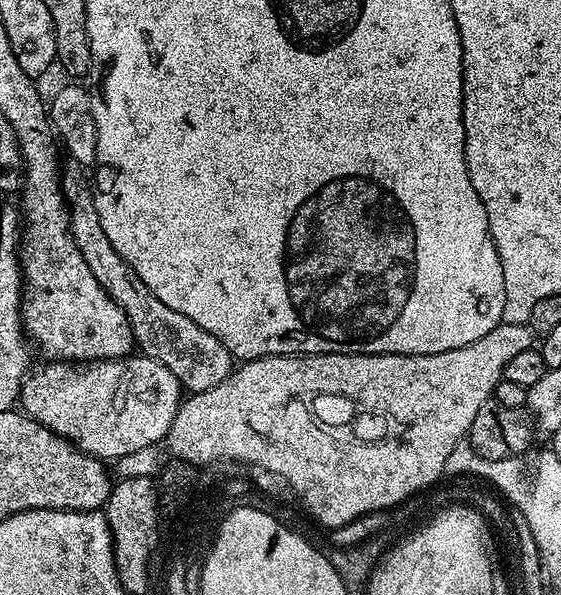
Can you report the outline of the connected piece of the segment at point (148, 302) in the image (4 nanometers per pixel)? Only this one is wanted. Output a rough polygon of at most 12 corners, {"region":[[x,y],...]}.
{"region":[[78,165],[61,173],[69,231],[136,347],[186,393],[233,372],[227,346],[159,302],[107,242]]}

